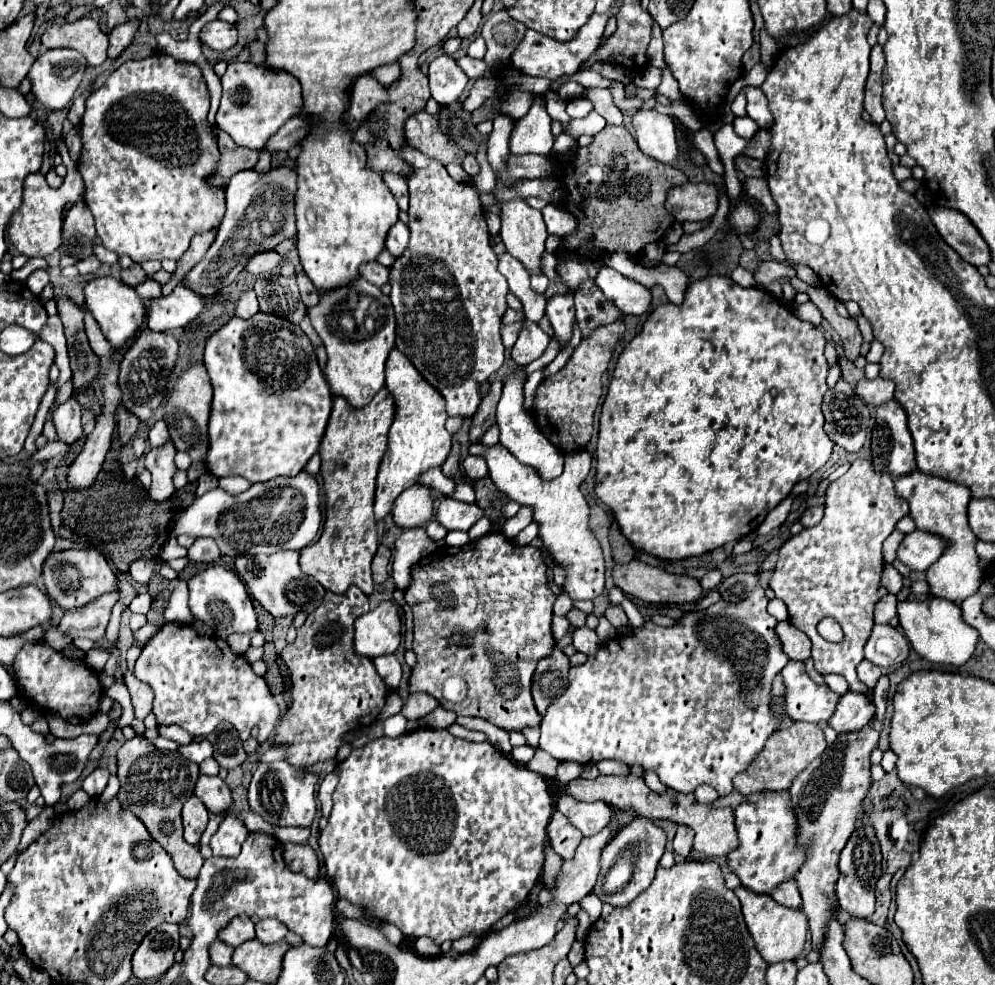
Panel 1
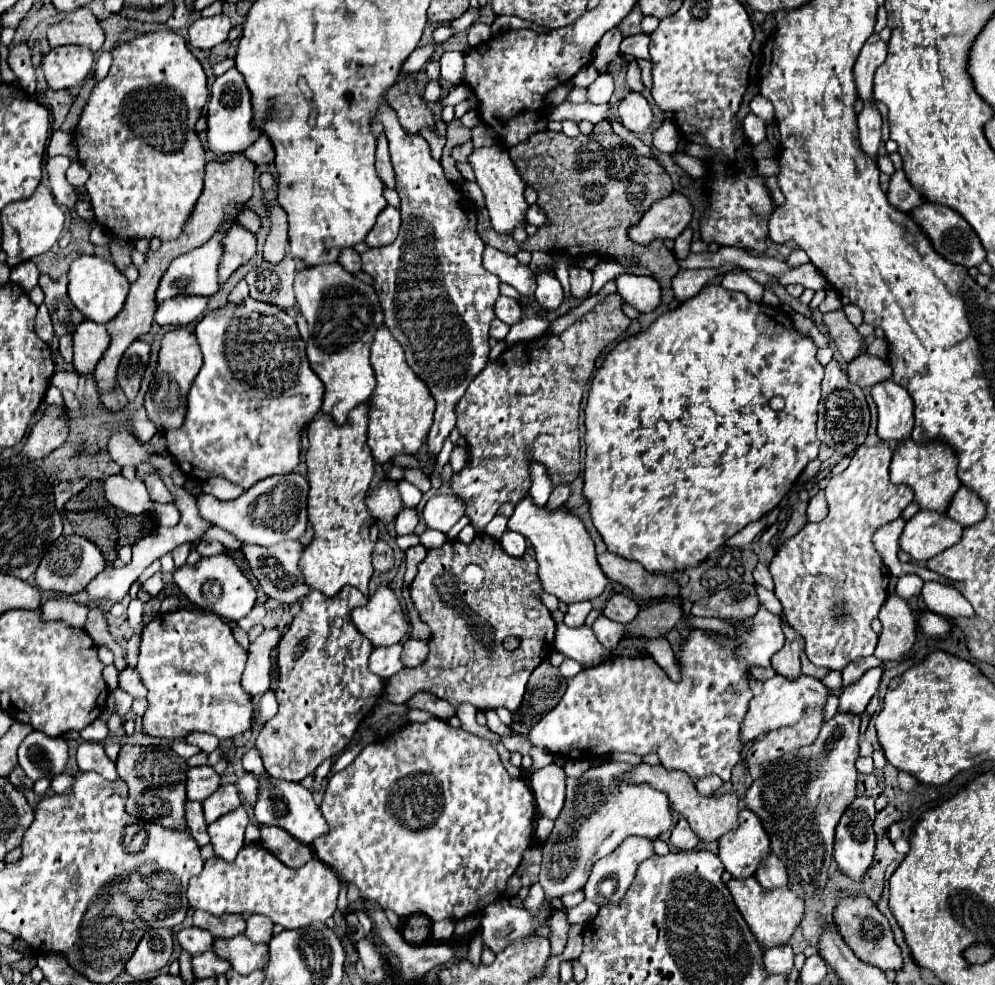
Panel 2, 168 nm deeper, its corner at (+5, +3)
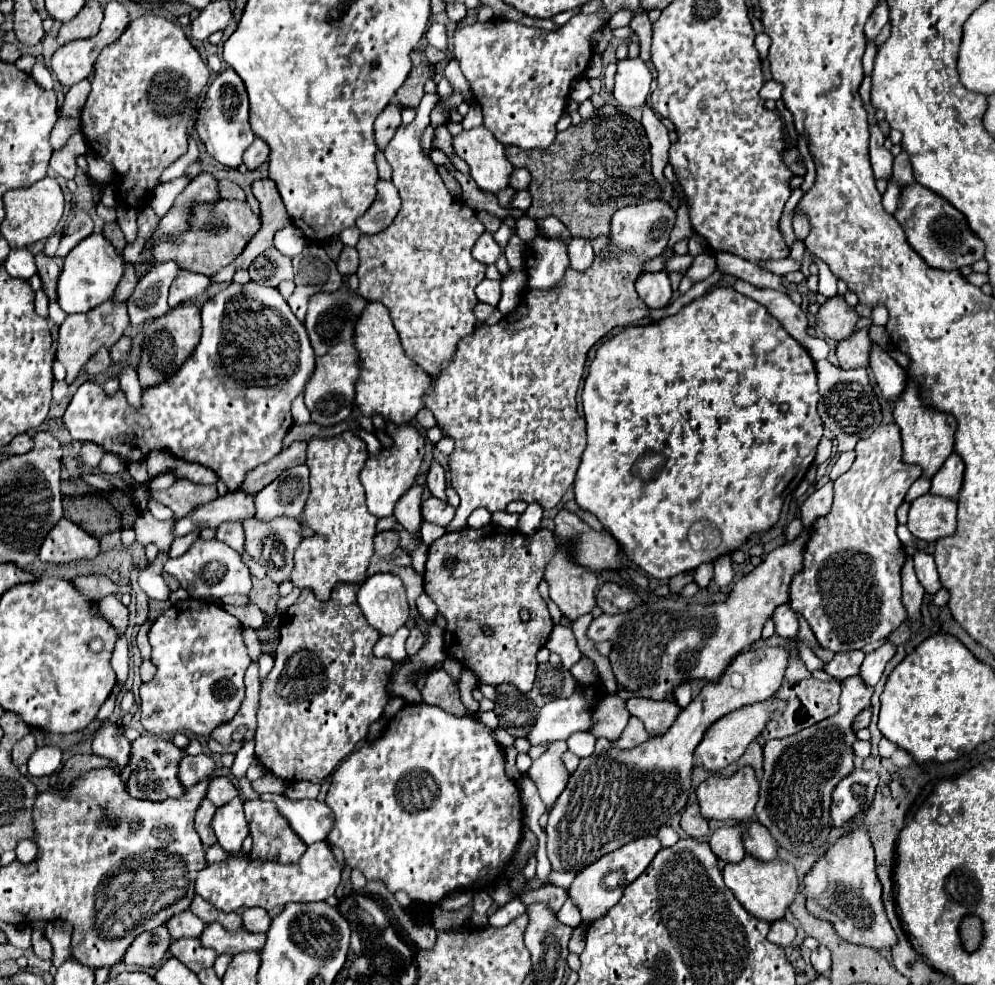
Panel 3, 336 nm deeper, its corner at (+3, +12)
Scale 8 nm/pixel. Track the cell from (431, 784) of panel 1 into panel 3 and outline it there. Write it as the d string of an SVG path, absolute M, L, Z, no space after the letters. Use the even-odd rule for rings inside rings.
M407 703L395 717L393 717L393 731L387 727L383 737L373 745L361 745L353 755L349 755L333 773L327 805L337 815L337 825L329 833L329 845L341 847L345 855L345 863L351 869L361 869L367 879L381 879L387 883L389 891L407 891L413 901L431 903L435 905L443 895L455 889L481 889L491 885L501 871L509 865L511 855L521 839L523 829L523 807L519 799L517 785L505 775L505 757L501 747L489 735L489 729L471 717L455 717L445 713L439 707L425 705L425 703Z

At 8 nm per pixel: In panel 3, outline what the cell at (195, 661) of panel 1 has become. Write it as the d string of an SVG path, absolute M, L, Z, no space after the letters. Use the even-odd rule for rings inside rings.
M195 599L177 603L155 619L149 631L149 641L153 647L151 661L157 667L157 675L149 683L141 685L141 723L145 731L153 735L175 735L177 731L211 735L213 729L229 723L235 717L245 697L243 675L251 663L241 631L243 625L237 617L233 617L219 605Z

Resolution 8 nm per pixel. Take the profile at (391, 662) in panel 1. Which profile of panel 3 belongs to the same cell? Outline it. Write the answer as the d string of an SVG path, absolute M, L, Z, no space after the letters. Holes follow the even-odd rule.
M401 627L391 635L381 635L381 639L375 645L375 655L377 657L389 657L395 663L403 663L407 659L407 653L405 653L407 635L409 635L407 627Z

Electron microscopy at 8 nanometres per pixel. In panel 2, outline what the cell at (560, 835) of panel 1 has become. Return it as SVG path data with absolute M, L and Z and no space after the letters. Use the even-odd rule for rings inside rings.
M541 816L541 818L537 820L537 828L535 828L537 838L539 838L541 842L545 842L545 840L549 838L549 834L551 834L553 826L555 826L555 822L553 822L553 820L549 820L549 818L543 818L543 816Z

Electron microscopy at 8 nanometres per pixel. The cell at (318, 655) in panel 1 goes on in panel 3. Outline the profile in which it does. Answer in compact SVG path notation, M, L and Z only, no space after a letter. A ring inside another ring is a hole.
M337 583L331 599L321 603L309 589L303 589L299 599L281 617L275 665L261 681L255 757L269 773L287 783L323 783L337 765L355 751L357 743L367 737L369 725L381 719L385 705L391 699L387 685L393 677L395 663L373 655L373 645L381 633L367 623L357 603L357 591L357 583Z

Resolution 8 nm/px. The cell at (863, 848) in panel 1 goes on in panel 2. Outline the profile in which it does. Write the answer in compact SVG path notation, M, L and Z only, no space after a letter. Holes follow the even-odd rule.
M857 796L851 804L851 808L847 808L847 812L843 814L839 826L837 826L837 834L835 834L835 852L833 858L839 866L839 870L851 878L861 882L867 874L867 870L873 864L873 856L875 856L875 832L873 832L873 820L875 820L875 806L873 806L873 798L865 798L865 796Z

